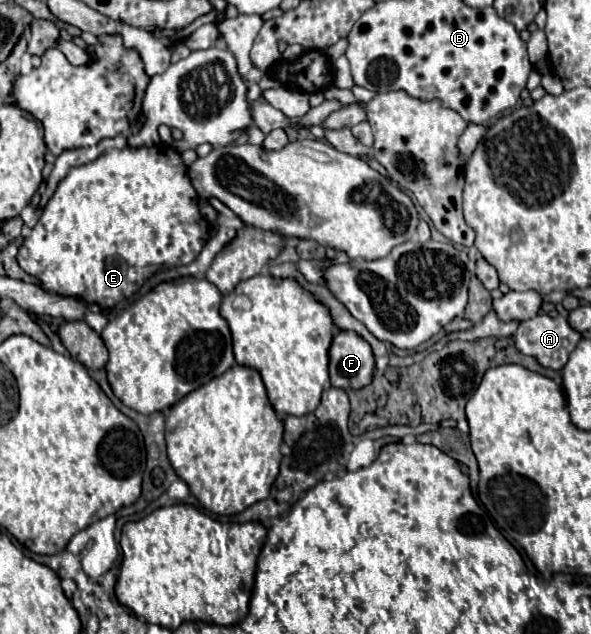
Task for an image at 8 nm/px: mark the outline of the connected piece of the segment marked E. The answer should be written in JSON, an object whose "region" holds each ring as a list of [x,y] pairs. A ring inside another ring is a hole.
{"region":[[[153,145],[153,147],[125,147],[125,149],[107,149],[103,155],[99,155],[95,161],[89,161],[81,167],[71,169],[71,173],[57,185],[53,197],[47,201],[43,215],[39,219],[39,223],[33,227],[31,235],[25,237],[17,261],[21,265],[23,271],[27,271],[29,275],[37,277],[41,281],[41,287],[49,293],[61,295],[61,297],[73,297],[79,299],[83,303],[91,303],[91,305],[101,305],[101,307],[113,307],[115,303],[131,297],[143,279],[147,279],[151,273],[155,273],[161,267],[175,267],[175,265],[187,265],[191,263],[203,249],[203,245],[209,239],[209,223],[207,219],[201,215],[201,211],[197,211],[199,197],[197,191],[191,185],[191,179],[187,175],[187,165],[183,163],[181,155],[171,147],[171,145]]]}

